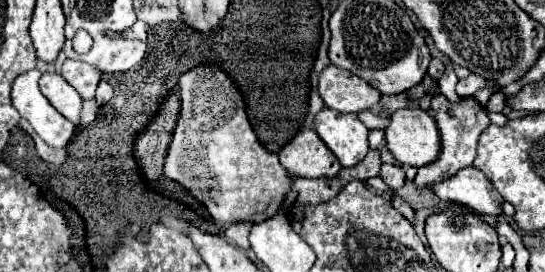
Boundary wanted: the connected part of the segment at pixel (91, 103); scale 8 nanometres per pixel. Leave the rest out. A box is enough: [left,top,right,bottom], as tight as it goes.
[80,100,98,126]

